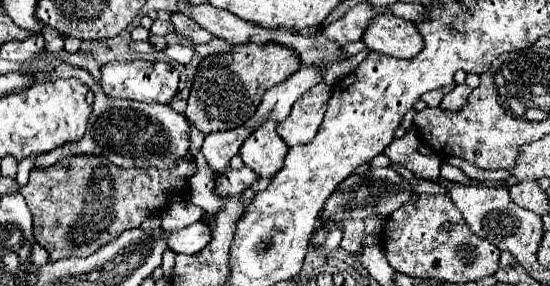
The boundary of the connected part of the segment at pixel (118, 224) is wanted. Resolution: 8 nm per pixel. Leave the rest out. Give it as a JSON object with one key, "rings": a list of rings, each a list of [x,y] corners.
{"rings":[[[66,157],[54,167],[34,169],[30,171],[30,179],[24,187],[20,187],[20,195],[24,195],[28,209],[34,217],[34,237],[48,251],[50,261],[58,261],[64,257],[88,257],[98,247],[112,241],[122,231],[140,227],[150,215],[156,215],[170,207],[176,201],[188,199],[188,179],[196,173],[196,165],[188,159],[180,159],[172,171],[160,169],[122,169],[112,167],[106,159],[100,157]]]}

